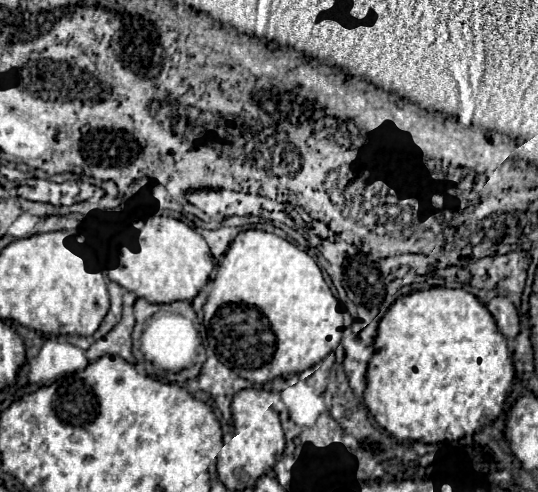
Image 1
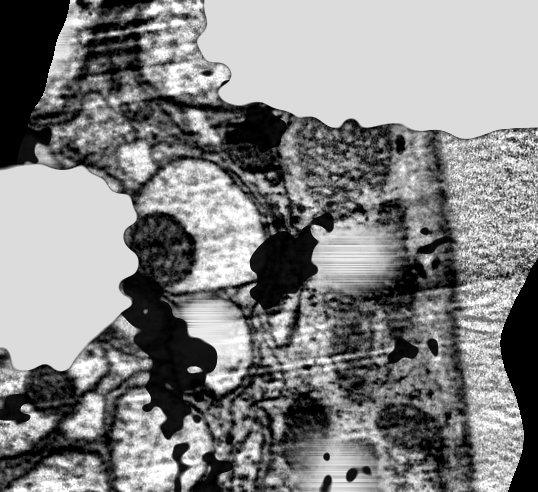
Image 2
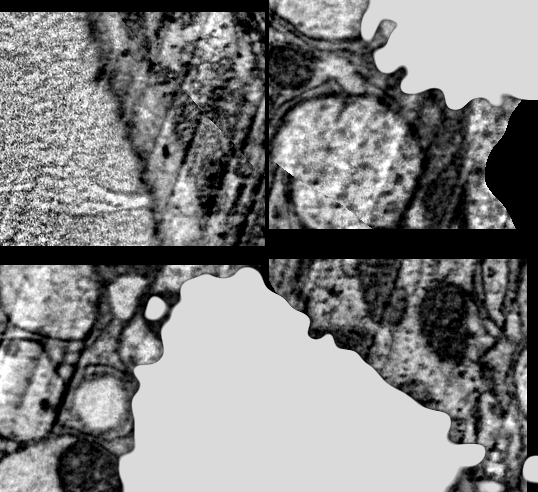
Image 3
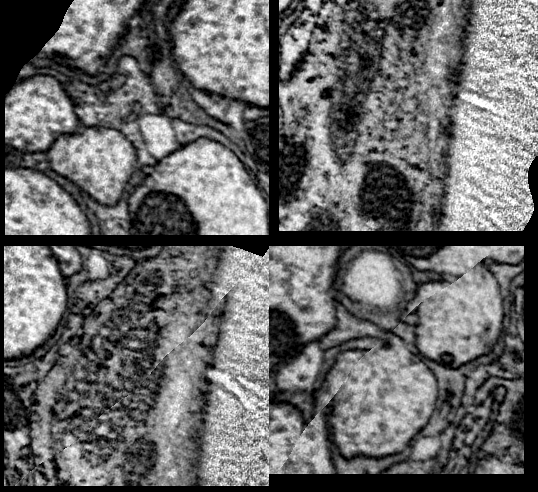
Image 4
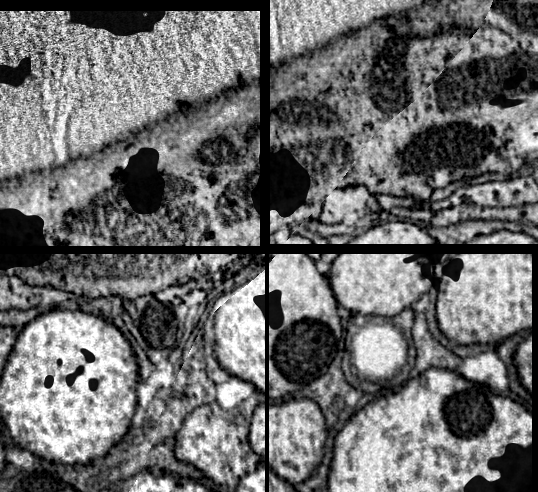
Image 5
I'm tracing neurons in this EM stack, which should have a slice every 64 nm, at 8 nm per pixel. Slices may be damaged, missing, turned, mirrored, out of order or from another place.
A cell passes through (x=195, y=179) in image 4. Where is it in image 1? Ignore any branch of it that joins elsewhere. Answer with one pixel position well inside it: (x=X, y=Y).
(x=271, y=314)

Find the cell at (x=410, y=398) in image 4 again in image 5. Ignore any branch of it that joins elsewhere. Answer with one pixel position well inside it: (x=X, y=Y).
(x=492, y=291)

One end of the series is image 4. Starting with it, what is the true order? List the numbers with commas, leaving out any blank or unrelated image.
4, 1, 2, 3, 5

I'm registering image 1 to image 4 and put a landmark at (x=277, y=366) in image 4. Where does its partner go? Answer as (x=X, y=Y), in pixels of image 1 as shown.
(x=47, y=380)

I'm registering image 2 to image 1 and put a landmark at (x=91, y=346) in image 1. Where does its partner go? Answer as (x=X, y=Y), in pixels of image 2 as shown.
(x=112, y=393)

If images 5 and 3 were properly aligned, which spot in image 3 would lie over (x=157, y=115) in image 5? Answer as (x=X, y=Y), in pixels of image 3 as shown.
(x=112, y=102)

